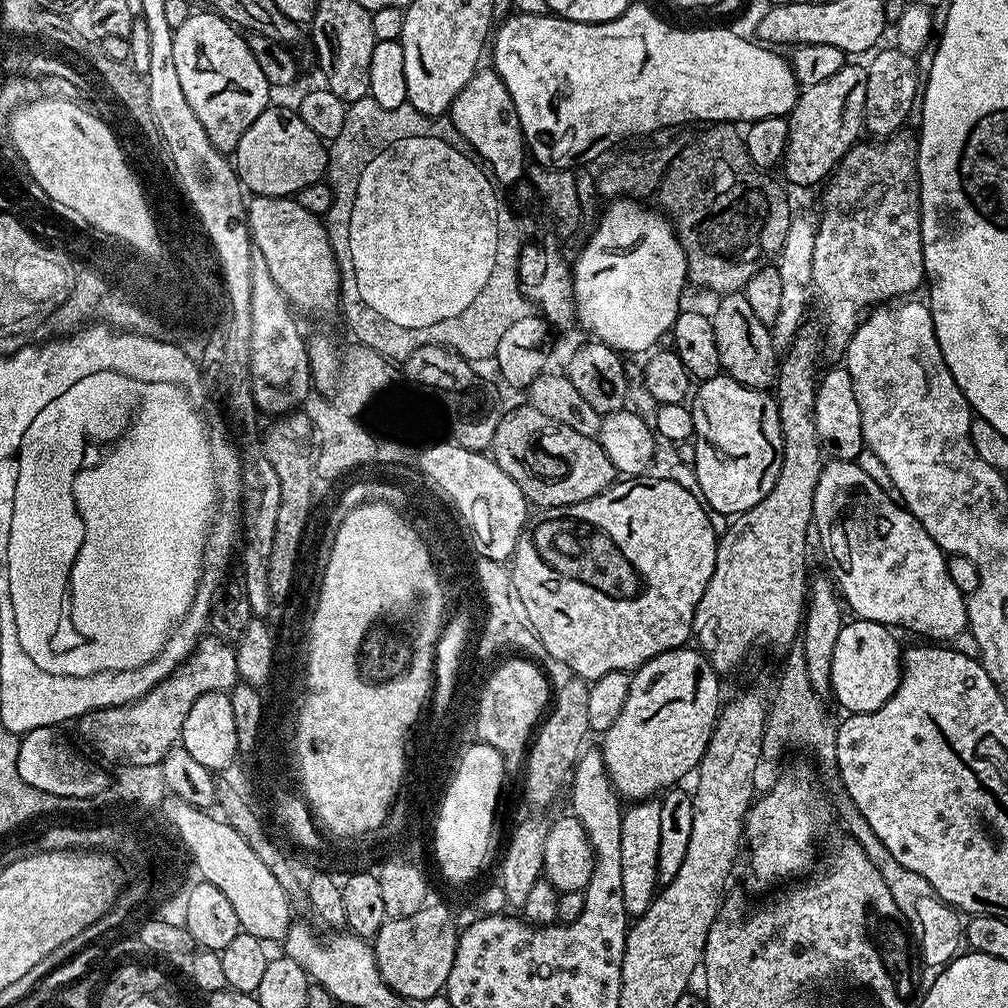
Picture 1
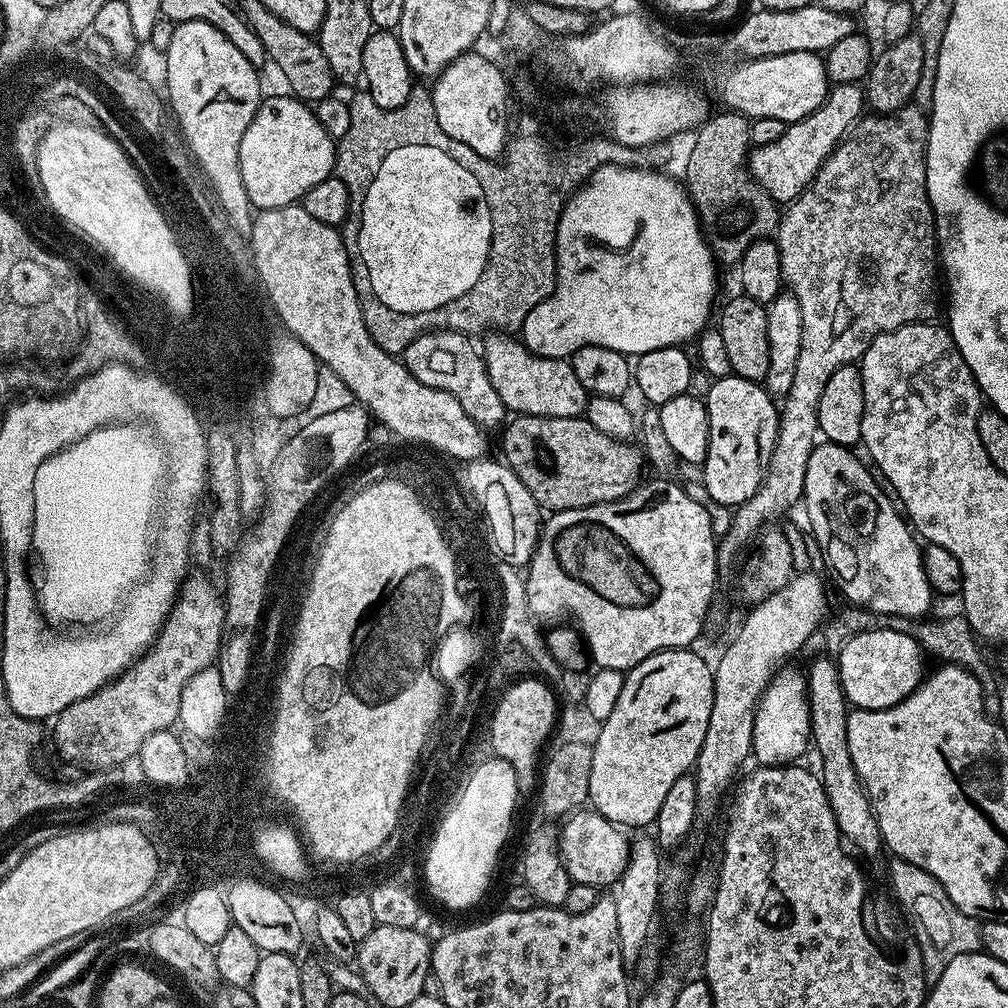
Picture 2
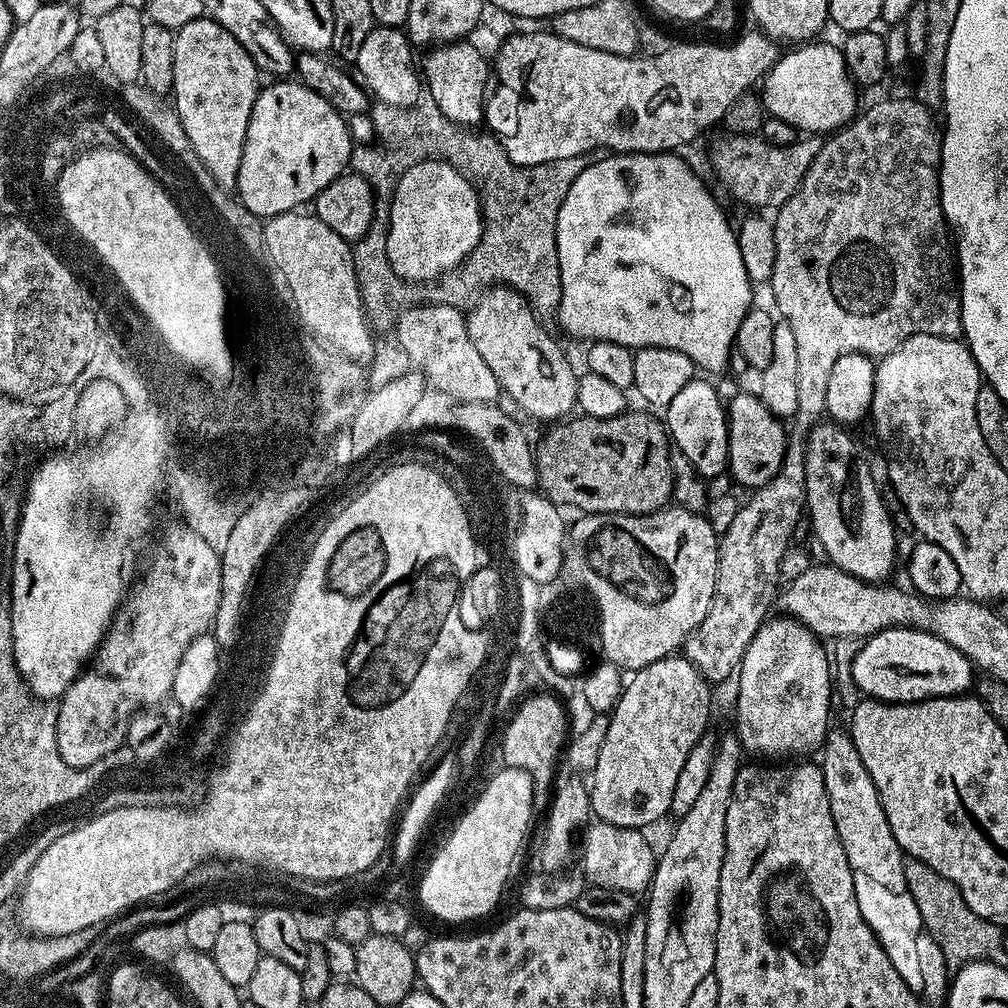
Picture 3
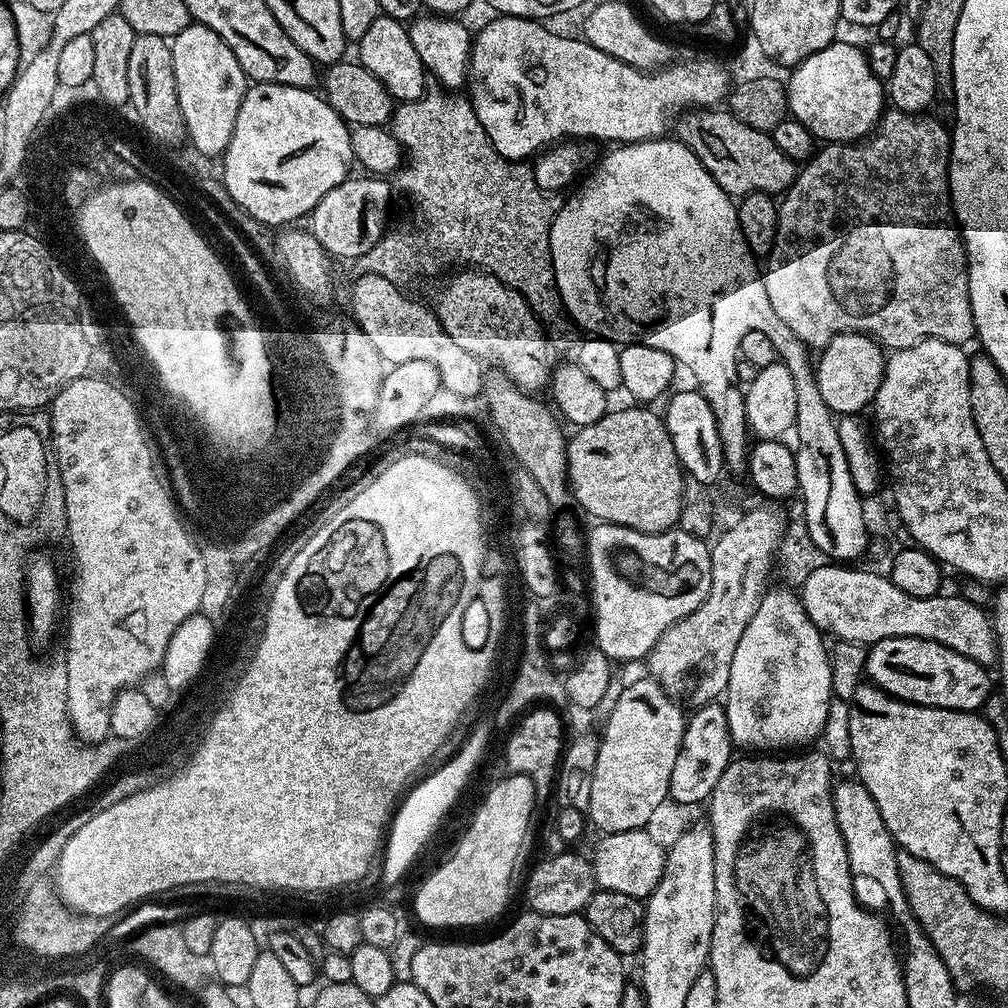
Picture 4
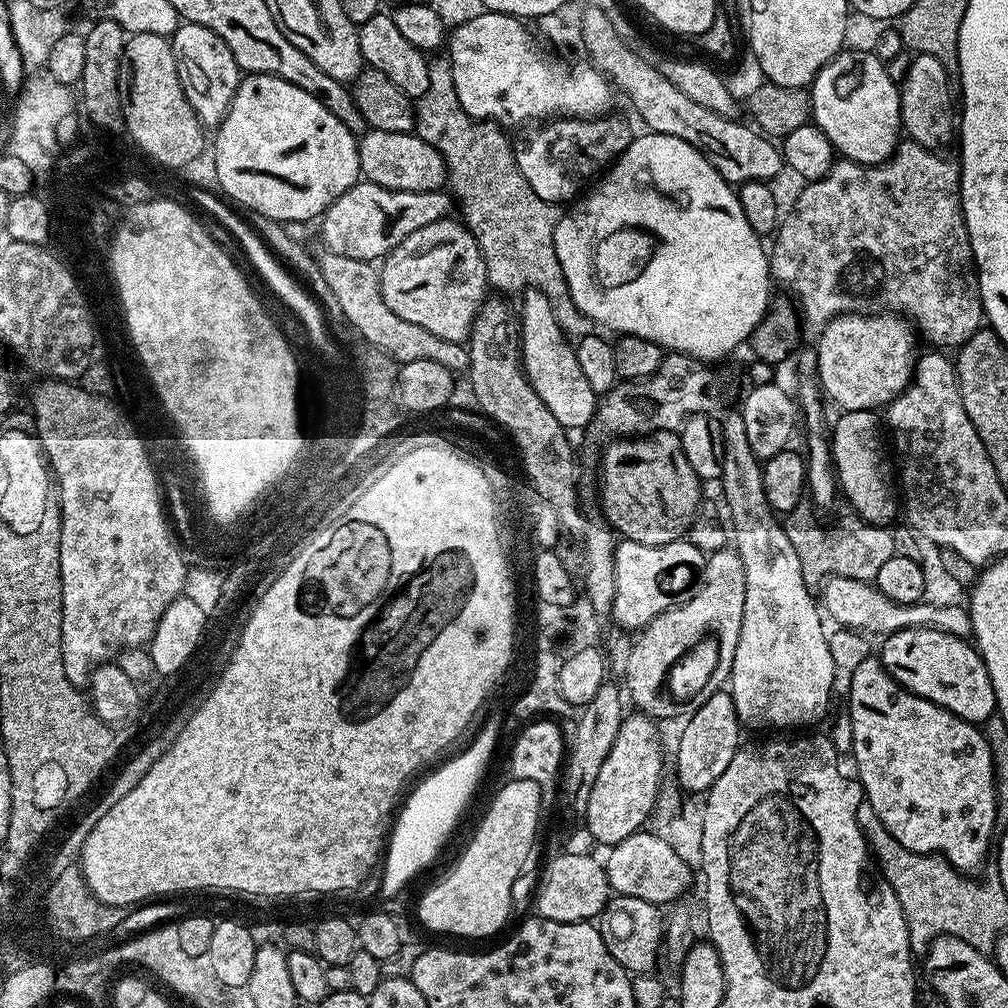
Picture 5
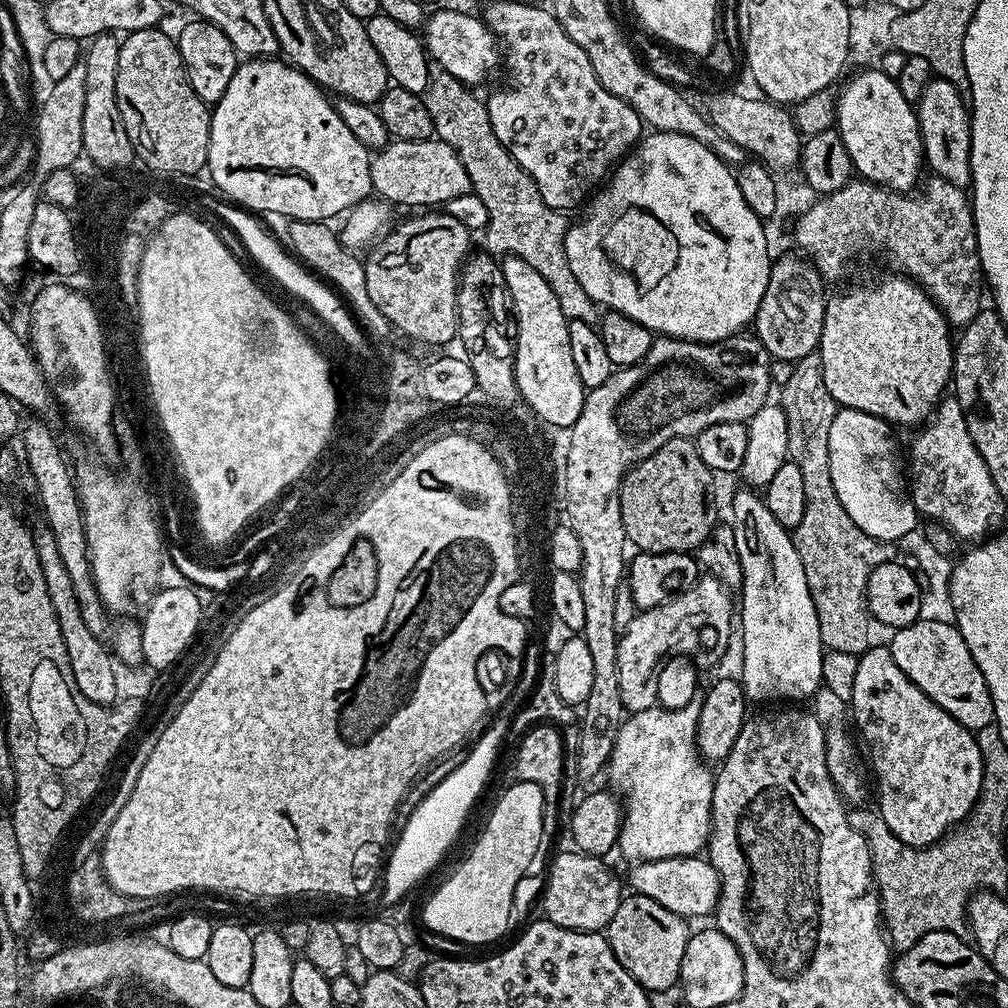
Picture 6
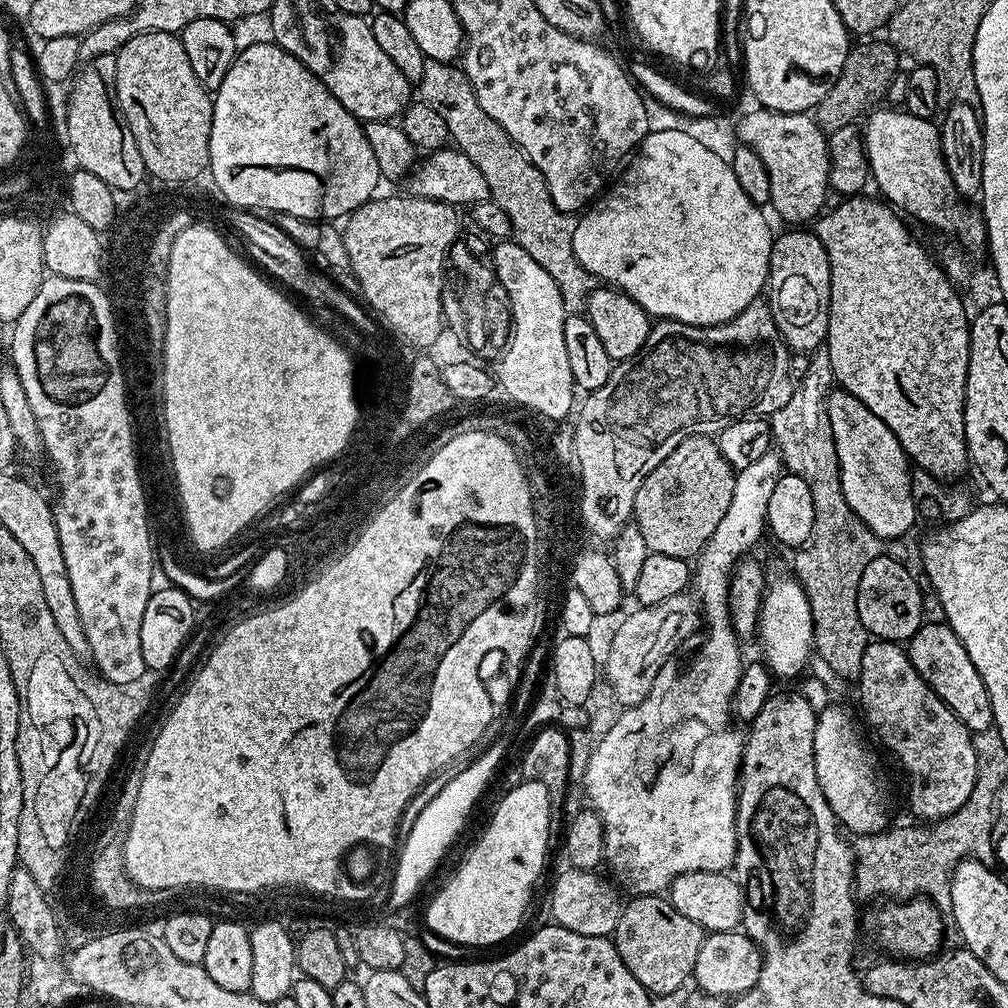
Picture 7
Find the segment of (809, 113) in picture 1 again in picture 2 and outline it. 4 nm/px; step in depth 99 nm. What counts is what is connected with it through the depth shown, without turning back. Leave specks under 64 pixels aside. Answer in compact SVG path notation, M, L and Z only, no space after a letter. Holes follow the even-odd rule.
M838 84L829 91L824 104L798 122L785 127L778 142L755 145L748 154L748 173L777 202L791 202L801 196L818 174L822 162L840 145L865 111L865 89L860 84Z

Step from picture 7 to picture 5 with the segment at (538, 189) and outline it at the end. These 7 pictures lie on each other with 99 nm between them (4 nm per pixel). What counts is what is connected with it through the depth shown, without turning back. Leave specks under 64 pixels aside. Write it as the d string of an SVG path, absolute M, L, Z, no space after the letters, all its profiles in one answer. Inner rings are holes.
M433 55L430 67L430 90L415 101L414 132L440 152L447 168L447 183L462 186L462 198L466 198L466 204L482 204L482 214L494 218L494 224L500 226L492 240L498 240L498 236L502 238L502 264L498 258L498 242L481 246L486 250L480 250L486 262L489 285L504 294L520 294L529 288L538 288L546 294L554 310L554 318L558 318L558 326L565 336L579 338L593 335L593 322L574 304L570 286L566 286L566 274L562 274L562 262L558 262L558 254L554 250L554 230L560 221L561 209L538 198L538 194L530 190L530 182L522 178L513 145L508 145L504 137L505 129L491 122L475 120L462 110L462 102L458 102L458 94L454 94L454 74L447 55Z

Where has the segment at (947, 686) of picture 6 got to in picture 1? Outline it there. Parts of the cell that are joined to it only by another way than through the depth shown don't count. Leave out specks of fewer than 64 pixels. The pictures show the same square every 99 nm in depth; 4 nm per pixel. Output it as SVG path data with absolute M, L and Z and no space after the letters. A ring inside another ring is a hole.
M852 618L843 625L834 645L830 678L831 695L848 714L873 712L896 693L902 671L902 647L895 640L893 629L873 620Z

